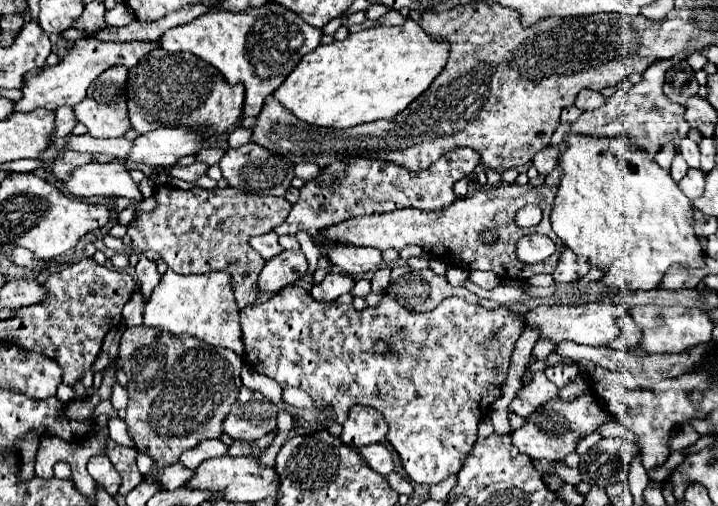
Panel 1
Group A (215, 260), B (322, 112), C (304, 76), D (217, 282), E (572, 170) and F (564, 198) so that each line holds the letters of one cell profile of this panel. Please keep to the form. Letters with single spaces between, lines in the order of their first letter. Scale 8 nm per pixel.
A
B C
D
E F

